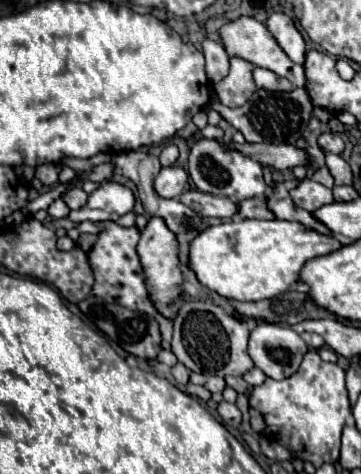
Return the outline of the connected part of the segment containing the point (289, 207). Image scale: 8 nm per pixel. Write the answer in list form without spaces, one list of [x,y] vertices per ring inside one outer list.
[[[290,180],[290,182],[280,182],[272,188],[272,194],[268,196],[268,206],[272,206],[272,212],[276,214],[276,218],[280,220],[290,220],[290,222],[300,222],[310,230],[316,230],[324,236],[332,236],[332,232],[312,216],[312,212],[308,210],[300,210],[292,198],[290,198],[290,190],[296,188],[300,184],[300,180]]]

